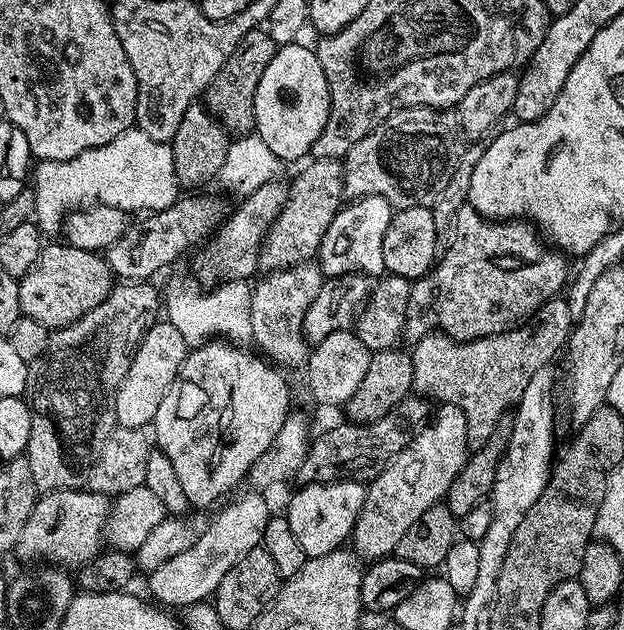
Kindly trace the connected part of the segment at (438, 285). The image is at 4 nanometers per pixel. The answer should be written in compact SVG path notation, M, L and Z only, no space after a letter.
M470 203L465 204L461 211L457 211L455 232L436 260L435 268L411 286L403 336L414 343L426 333L438 331L448 333L454 341L472 341L518 329L520 325L530 322L549 298L558 297L564 292L569 281L566 260L568 258L560 250L540 236L532 222L526 219L482 217Z

